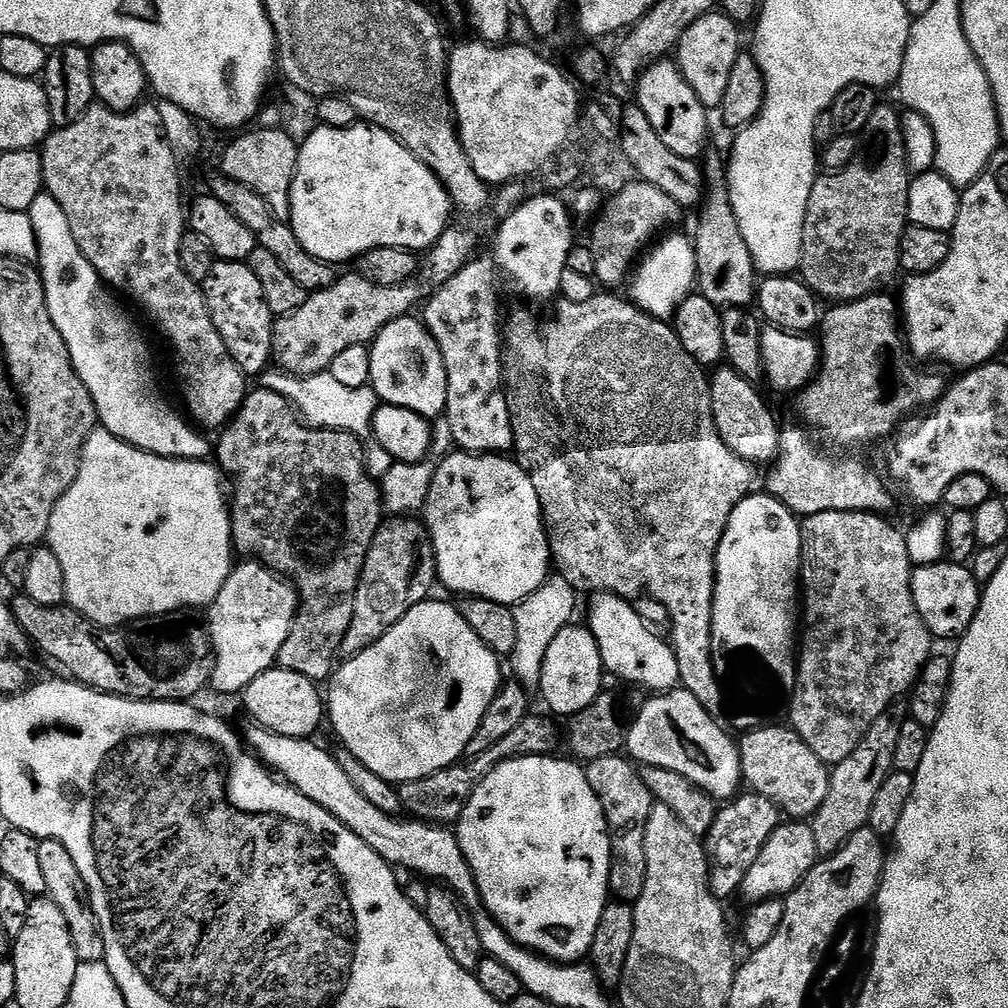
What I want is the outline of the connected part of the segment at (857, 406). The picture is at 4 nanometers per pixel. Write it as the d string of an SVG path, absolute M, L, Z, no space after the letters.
M881 290L861 300L836 302L829 307L832 308L829 312L827 309L823 313L818 325L820 367L798 396L801 418L810 427L820 428L826 439L840 440L844 448L850 447L855 440L860 444L872 444L875 440L887 441L906 418L921 410L931 409L946 391L946 380L936 372L927 372L924 369L927 367L917 363L908 351L902 335L897 301L893 297L891 300L886 293L887 291Z

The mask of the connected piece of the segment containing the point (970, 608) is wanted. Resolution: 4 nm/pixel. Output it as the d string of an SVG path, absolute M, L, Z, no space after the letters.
M921 564L912 570L912 593L914 606L918 606L918 614L922 614L922 622L926 622L932 637L937 641L955 641L963 636L978 614L982 584L974 578L971 567L962 564Z

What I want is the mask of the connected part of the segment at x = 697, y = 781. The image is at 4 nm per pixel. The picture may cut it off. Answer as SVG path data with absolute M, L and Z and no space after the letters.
M677 686L670 692L649 695L647 698L649 700L637 710L632 725L627 725L627 755L641 765L674 770L678 774L690 778L690 782L694 782L694 786L701 788L707 796L717 802L727 802L733 799L741 791L744 779L740 750L737 741L731 740L727 730L716 721L717 717L708 712L702 706L702 702L698 702L698 698L694 698L694 694L690 694L683 686Z

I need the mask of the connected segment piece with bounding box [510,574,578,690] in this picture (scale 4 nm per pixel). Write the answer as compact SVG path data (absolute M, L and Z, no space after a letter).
M559 574L549 575L544 585L534 594L530 594L521 604L515 605L514 622L518 626L518 643L510 657L512 672L517 681L529 690L536 690L540 687L542 678L542 662L546 662L546 650L550 650L550 642L562 634L567 624L573 623L576 612L576 589L566 582Z

